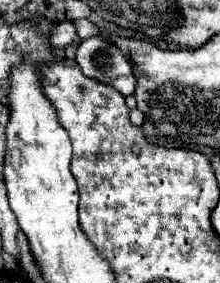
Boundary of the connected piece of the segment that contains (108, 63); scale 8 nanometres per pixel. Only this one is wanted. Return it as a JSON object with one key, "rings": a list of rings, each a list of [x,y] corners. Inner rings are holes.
{"rings":[[[87,38],[79,42],[75,62],[89,78],[103,84],[111,84],[123,96],[135,92],[137,78],[133,76],[133,66],[117,46],[103,38]]]}

